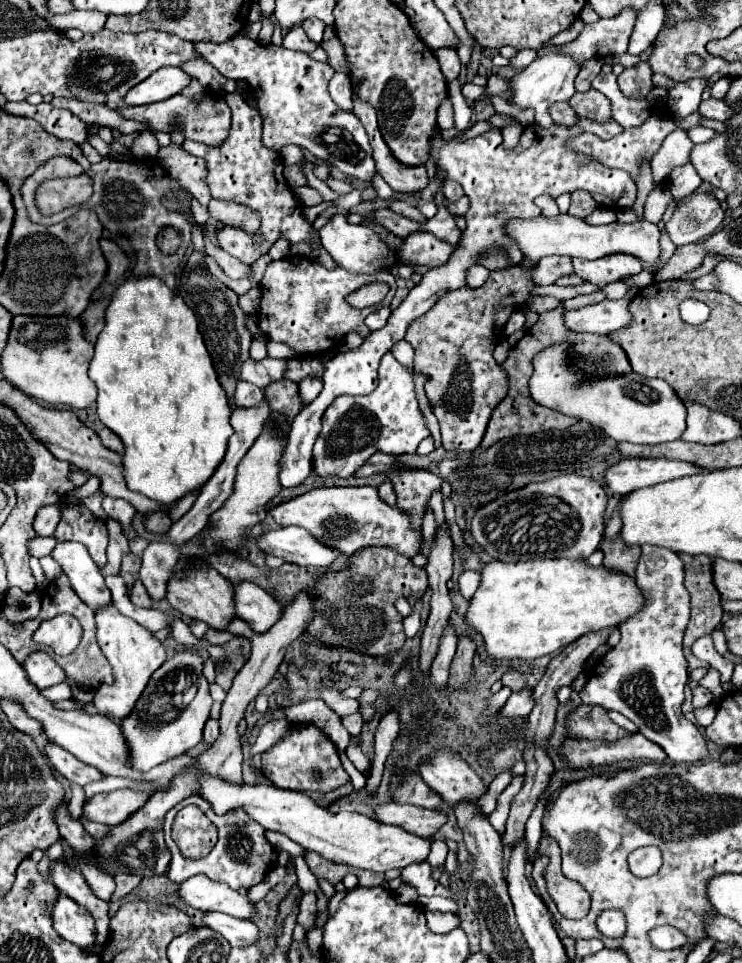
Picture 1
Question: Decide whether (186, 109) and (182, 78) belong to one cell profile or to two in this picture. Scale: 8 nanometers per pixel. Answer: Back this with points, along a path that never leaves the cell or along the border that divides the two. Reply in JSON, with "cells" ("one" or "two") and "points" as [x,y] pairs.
{"cells":"two","points":[[123,102],[134,106],[146,105],[166,101],[171,97],[182,94]]}

